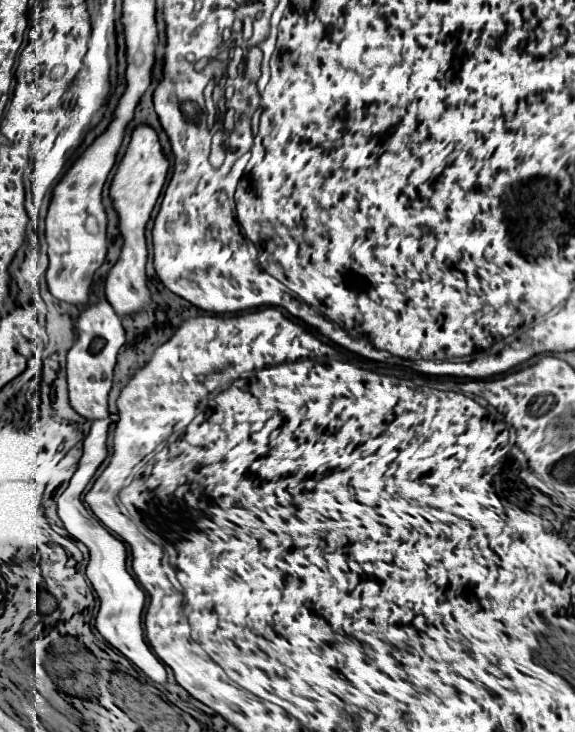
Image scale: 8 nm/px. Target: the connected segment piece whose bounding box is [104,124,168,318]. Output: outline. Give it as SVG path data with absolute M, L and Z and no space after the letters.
M148 124L136 126L126 146L124 158L118 162L112 182L110 182L110 198L120 218L120 232L122 232L124 244L122 244L120 260L112 266L112 270L106 276L104 290L106 290L108 302L112 304L112 308L116 310L120 318L128 314L134 316L140 308L144 308L150 302L150 292L146 288L146 272L144 272L146 258L148 258L144 230L156 206L156 200L160 198L160 192L164 188L166 174L168 174L168 162L162 154L156 132Z

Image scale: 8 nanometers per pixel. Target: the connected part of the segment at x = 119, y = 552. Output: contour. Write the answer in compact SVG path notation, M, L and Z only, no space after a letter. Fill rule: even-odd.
M110 418L94 420L94 424L90 428L90 434L84 440L84 448L82 448L82 456L80 456L80 462L78 462L78 470L70 478L68 488L58 498L58 516L60 516L62 524L64 524L64 528L68 530L68 534L74 540L78 540L84 546L88 546L88 550L90 550L90 562L88 562L86 574L88 574L88 580L92 582L96 594L100 596L100 610L98 610L98 616L96 616L98 632L118 652L122 652L132 664L136 664L150 680L154 680L158 684L164 684L166 682L166 668L158 660L158 656L150 650L150 646L144 642L142 610L144 610L144 602L146 602L146 592L126 568L126 548L80 502L82 490L86 488L86 484L90 482L90 478L94 476L94 472L98 470L98 466L104 462L104 458L108 454L108 446L106 446L108 428L110 428Z

